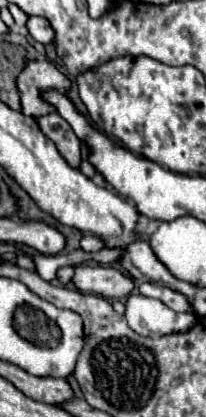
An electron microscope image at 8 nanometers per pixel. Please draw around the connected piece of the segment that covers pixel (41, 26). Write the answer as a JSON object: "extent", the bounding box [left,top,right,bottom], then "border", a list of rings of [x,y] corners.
{"extent":[26,16,54,44],"border":[[[30,16],[26,22],[26,28],[28,28],[30,36],[34,40],[38,40],[40,44],[50,44],[54,40],[54,32],[52,32],[48,20],[44,20],[40,16]]]}

